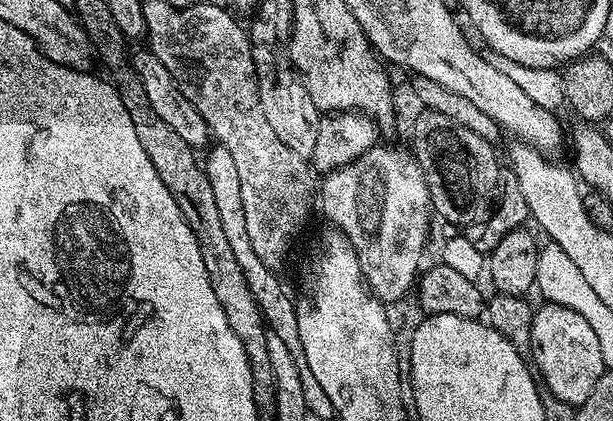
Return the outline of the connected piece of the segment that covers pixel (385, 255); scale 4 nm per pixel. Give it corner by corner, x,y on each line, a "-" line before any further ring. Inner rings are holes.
371,147
369,151
362,153
362,157
350,161
348,165
342,165
337,171
327,172
323,176
324,184
321,187
319,184
318,187
319,210
321,207
325,217
332,222
329,224
350,241
350,245
356,250
358,265
362,269
368,290
385,305
393,305
408,290
408,294
413,290
421,270
420,258
423,257
424,246
428,243
428,215
433,214
422,169
415,158
405,155
392,147

